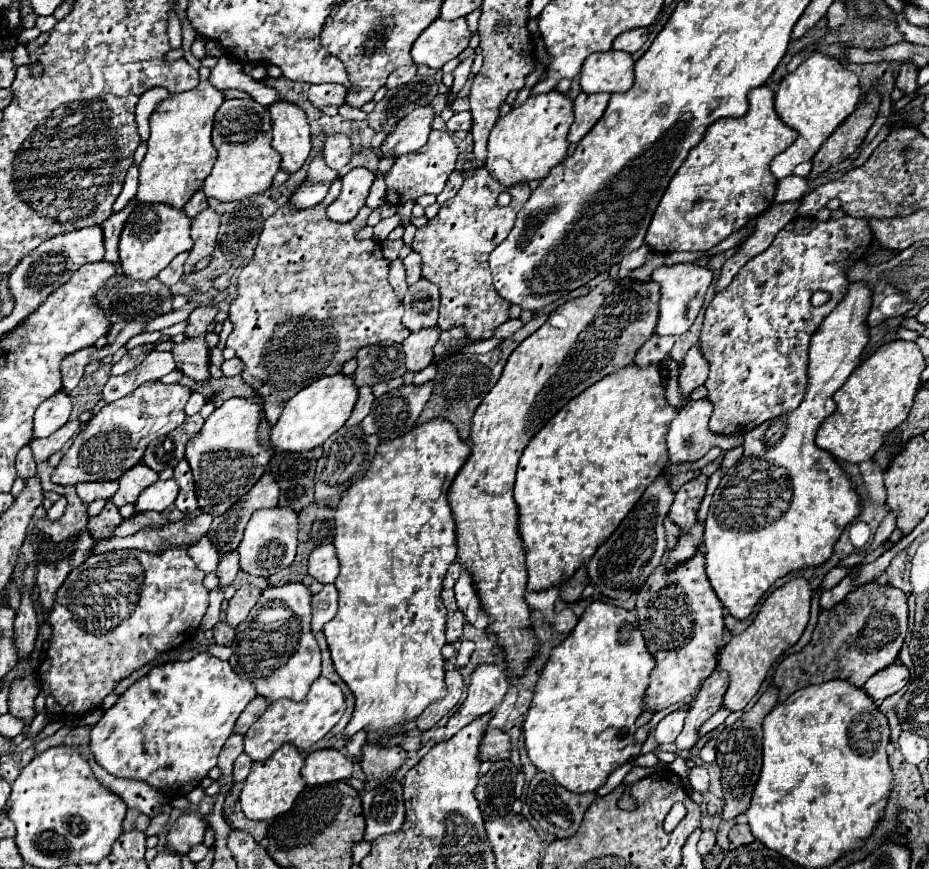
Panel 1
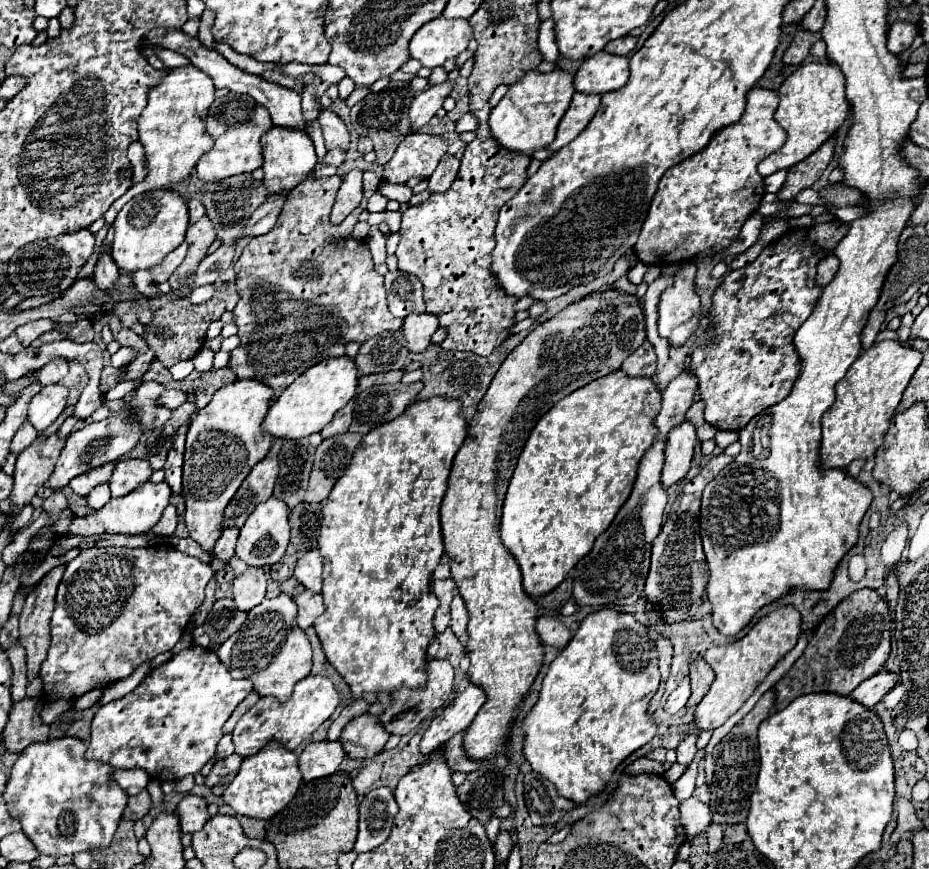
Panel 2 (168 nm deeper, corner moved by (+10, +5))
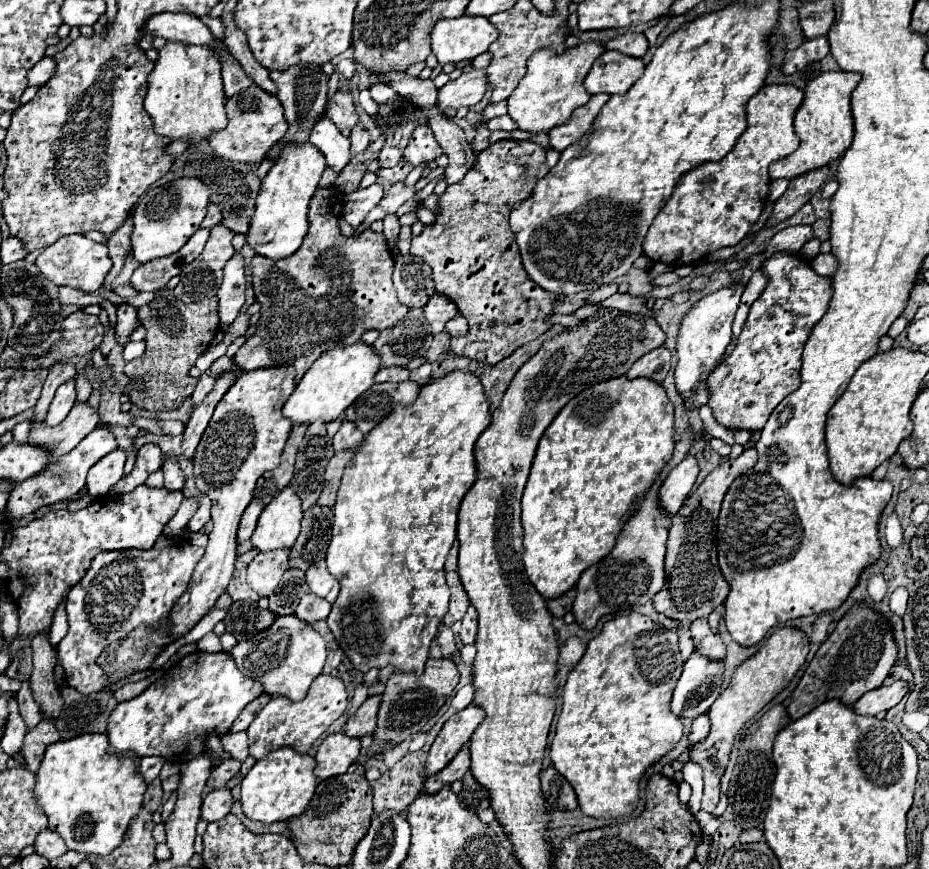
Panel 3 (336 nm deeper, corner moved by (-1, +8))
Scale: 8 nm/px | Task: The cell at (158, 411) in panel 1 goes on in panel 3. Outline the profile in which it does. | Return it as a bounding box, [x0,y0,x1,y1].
[7,428,117,522]

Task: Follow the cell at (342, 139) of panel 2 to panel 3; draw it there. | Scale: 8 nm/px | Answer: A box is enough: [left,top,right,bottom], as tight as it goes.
[325,88,359,136]

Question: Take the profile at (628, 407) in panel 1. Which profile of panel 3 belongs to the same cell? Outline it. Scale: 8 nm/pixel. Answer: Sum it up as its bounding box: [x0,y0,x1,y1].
[521,376,675,600]

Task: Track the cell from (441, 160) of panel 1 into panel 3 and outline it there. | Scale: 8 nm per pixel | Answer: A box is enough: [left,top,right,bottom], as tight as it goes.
[405,124,443,166]

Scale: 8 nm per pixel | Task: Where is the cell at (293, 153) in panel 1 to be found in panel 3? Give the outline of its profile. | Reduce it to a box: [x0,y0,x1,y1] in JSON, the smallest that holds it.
[247,144,325,260]

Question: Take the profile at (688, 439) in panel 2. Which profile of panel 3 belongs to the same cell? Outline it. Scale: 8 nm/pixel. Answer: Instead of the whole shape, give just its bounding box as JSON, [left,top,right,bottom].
[659,456,699,518]

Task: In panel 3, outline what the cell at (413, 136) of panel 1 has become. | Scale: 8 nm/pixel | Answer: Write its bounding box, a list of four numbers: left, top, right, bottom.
[439,70,487,110]

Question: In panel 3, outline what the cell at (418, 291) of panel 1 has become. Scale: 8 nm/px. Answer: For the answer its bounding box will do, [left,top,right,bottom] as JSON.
[393,254,435,308]

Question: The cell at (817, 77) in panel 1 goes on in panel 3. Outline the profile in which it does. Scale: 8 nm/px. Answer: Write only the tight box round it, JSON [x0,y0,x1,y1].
[769,72,861,178]

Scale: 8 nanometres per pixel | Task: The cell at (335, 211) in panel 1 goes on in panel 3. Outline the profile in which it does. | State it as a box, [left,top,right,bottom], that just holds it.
[341,184,385,228]

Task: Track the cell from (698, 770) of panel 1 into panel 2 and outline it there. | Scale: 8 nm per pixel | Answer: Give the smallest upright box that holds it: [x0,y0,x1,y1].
[676,735,698,767]

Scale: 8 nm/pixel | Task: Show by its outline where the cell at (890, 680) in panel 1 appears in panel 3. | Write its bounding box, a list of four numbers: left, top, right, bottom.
[855,680,909,716]

